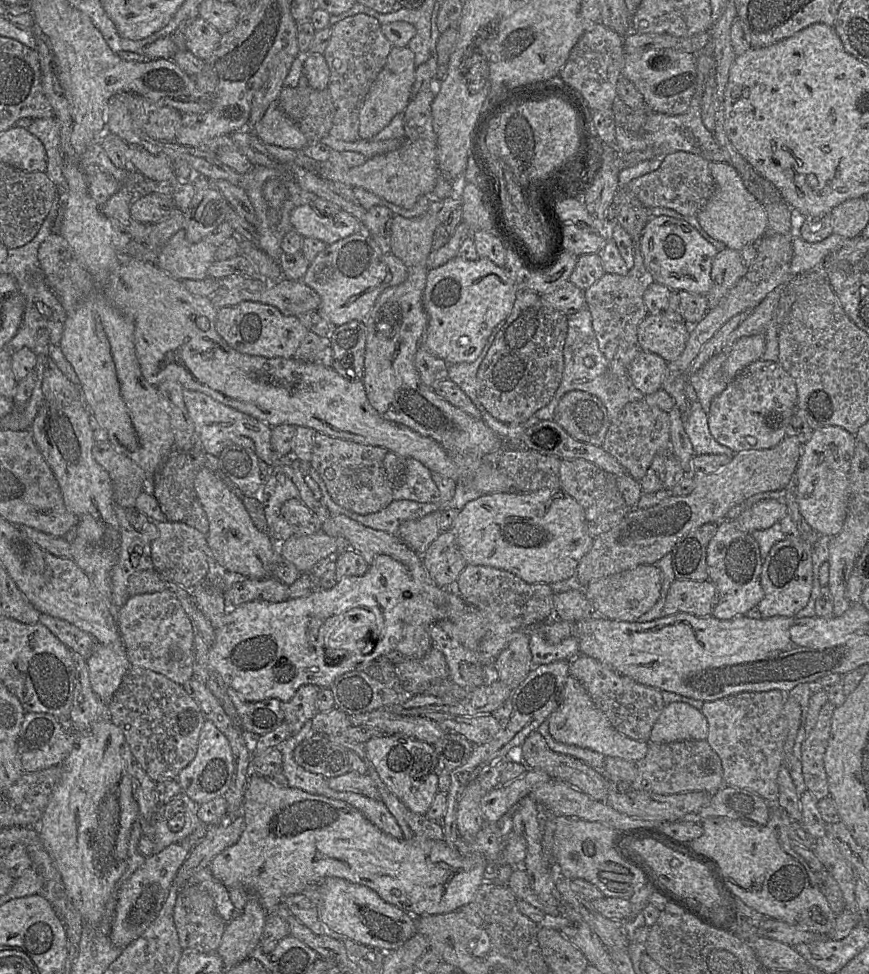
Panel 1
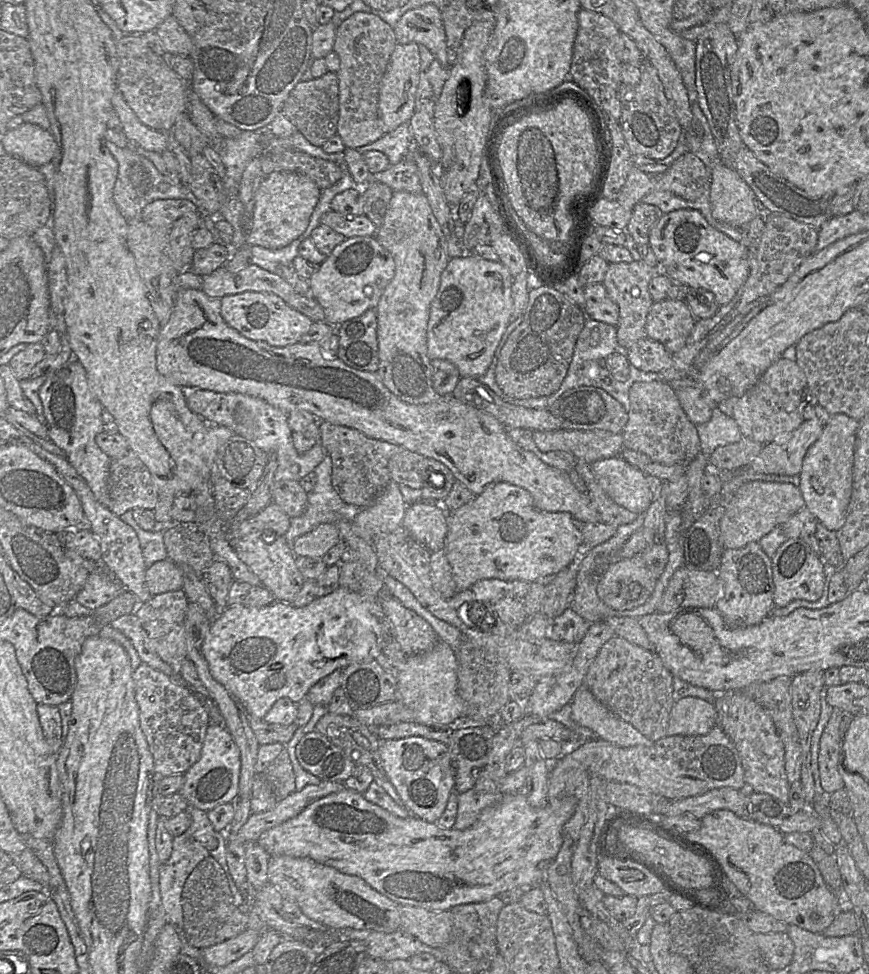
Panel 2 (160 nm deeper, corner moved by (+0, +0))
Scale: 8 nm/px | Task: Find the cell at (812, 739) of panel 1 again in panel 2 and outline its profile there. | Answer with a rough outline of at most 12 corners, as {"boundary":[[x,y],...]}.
{"boundary":[[834,708],[819,744],[821,787],[844,788],[839,772],[842,719]]}

